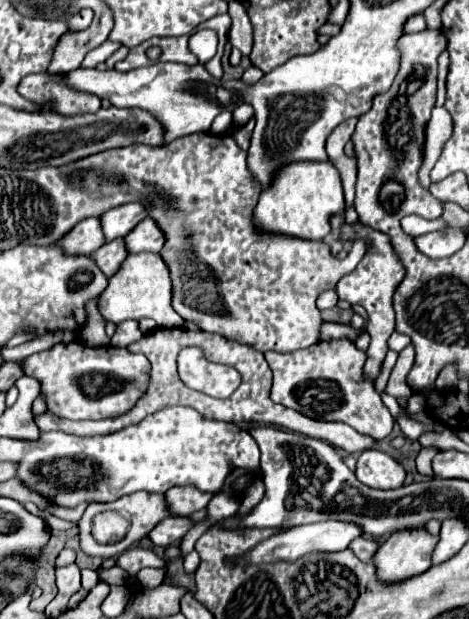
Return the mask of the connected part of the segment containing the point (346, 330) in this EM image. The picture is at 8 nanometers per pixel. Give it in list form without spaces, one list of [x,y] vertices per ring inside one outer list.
[[[323,323],[319,329],[319,341],[333,341],[333,339],[347,339],[357,341],[357,337],[365,329],[353,329],[349,323]]]

